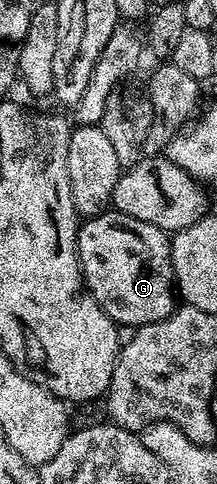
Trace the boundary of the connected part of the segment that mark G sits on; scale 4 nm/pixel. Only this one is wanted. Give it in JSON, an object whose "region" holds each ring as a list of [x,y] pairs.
{"region":[[[114,210],[84,219],[77,228],[81,280],[116,325],[161,322],[177,307],[168,233]]]}

